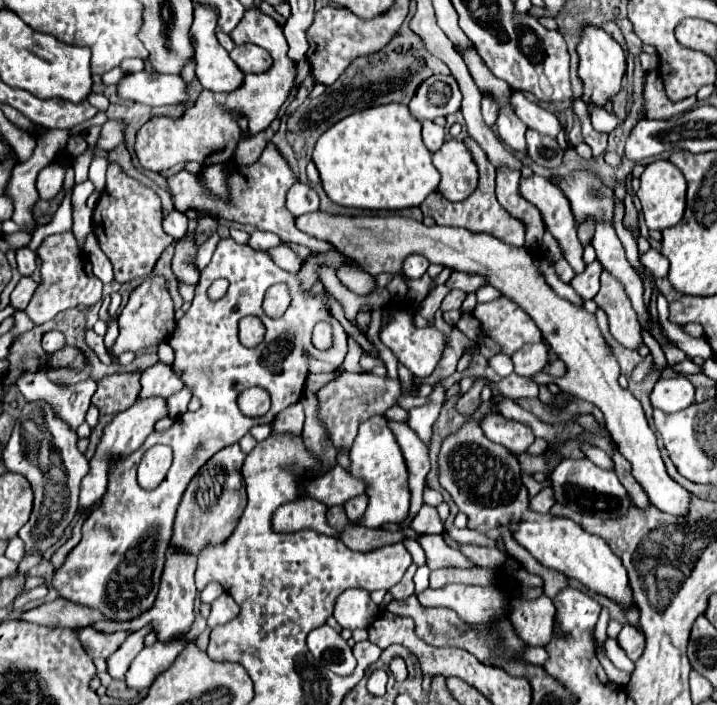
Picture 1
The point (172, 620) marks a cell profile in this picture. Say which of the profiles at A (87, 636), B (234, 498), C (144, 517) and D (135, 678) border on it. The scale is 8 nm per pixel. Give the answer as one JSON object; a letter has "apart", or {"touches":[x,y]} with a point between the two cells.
{"A":{"touches":[106,632]},"B":{"touches":[182,550]},"C":{"touches":[154,600]},"D":{"touches":[171,640]}}

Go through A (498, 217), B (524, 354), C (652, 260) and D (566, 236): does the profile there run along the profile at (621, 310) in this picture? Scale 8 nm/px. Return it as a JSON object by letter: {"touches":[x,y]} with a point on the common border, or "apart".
{"A":"apart","B":"apart","C":"apart","D":"apart"}

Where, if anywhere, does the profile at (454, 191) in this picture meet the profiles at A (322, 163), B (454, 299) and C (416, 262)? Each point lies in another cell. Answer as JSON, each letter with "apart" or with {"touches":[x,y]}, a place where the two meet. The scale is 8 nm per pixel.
{"A":{"touches":[437,170]},"B":"apart","C":"apart"}

